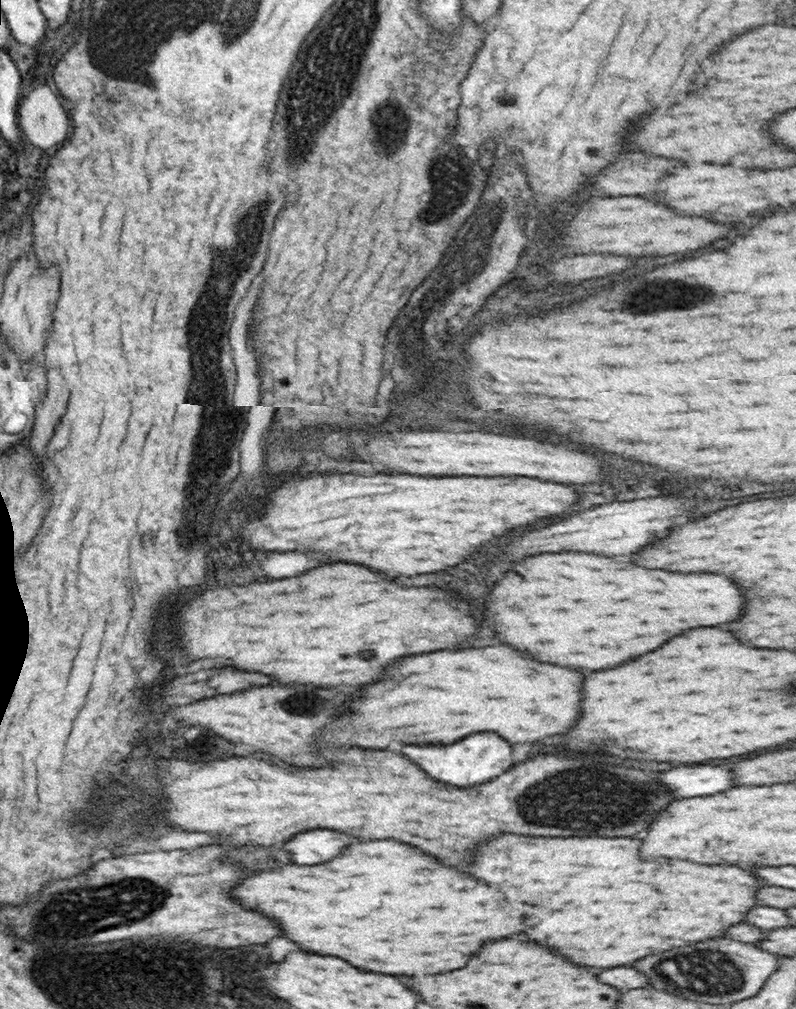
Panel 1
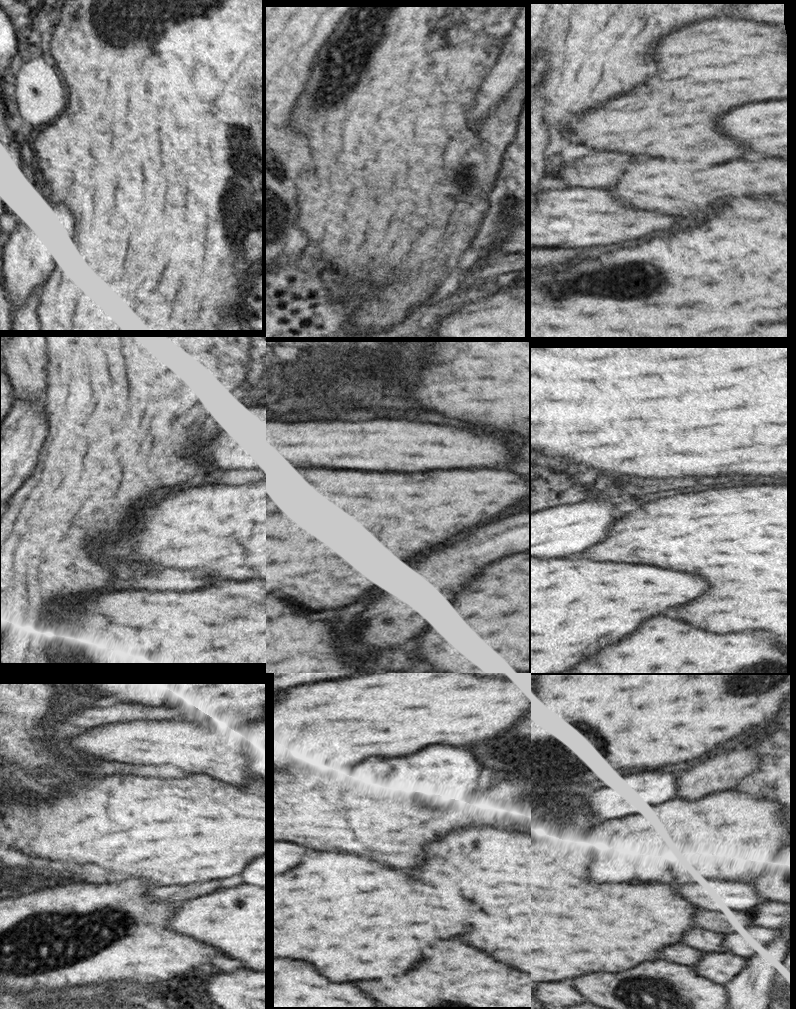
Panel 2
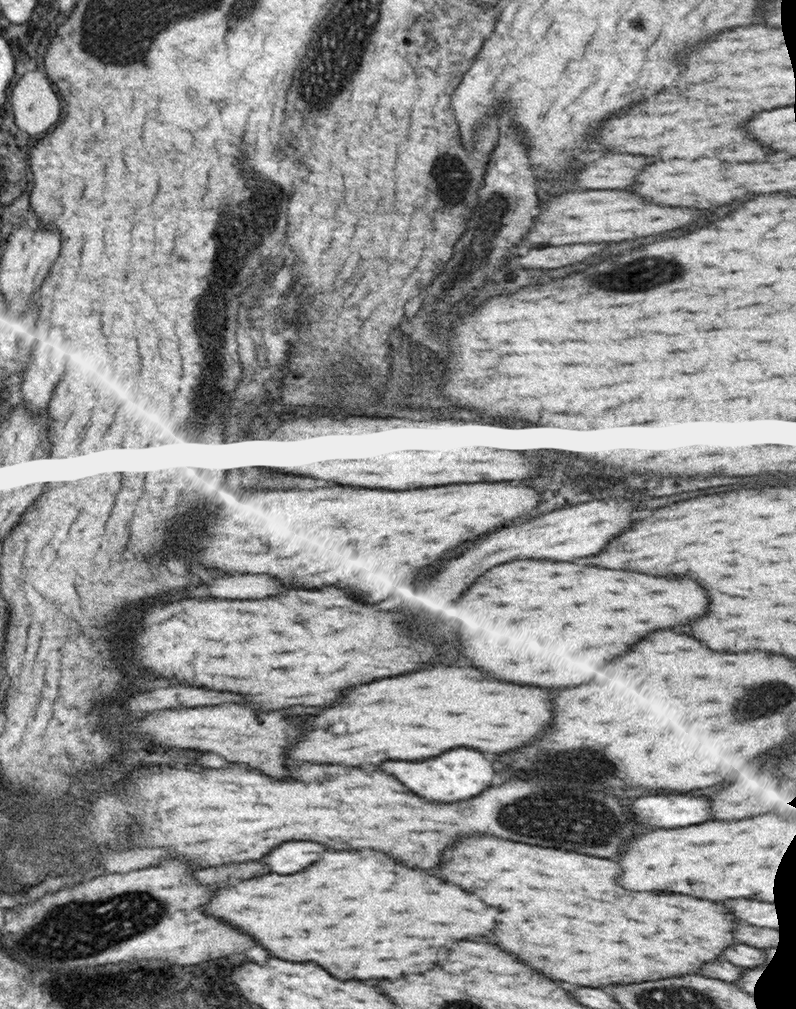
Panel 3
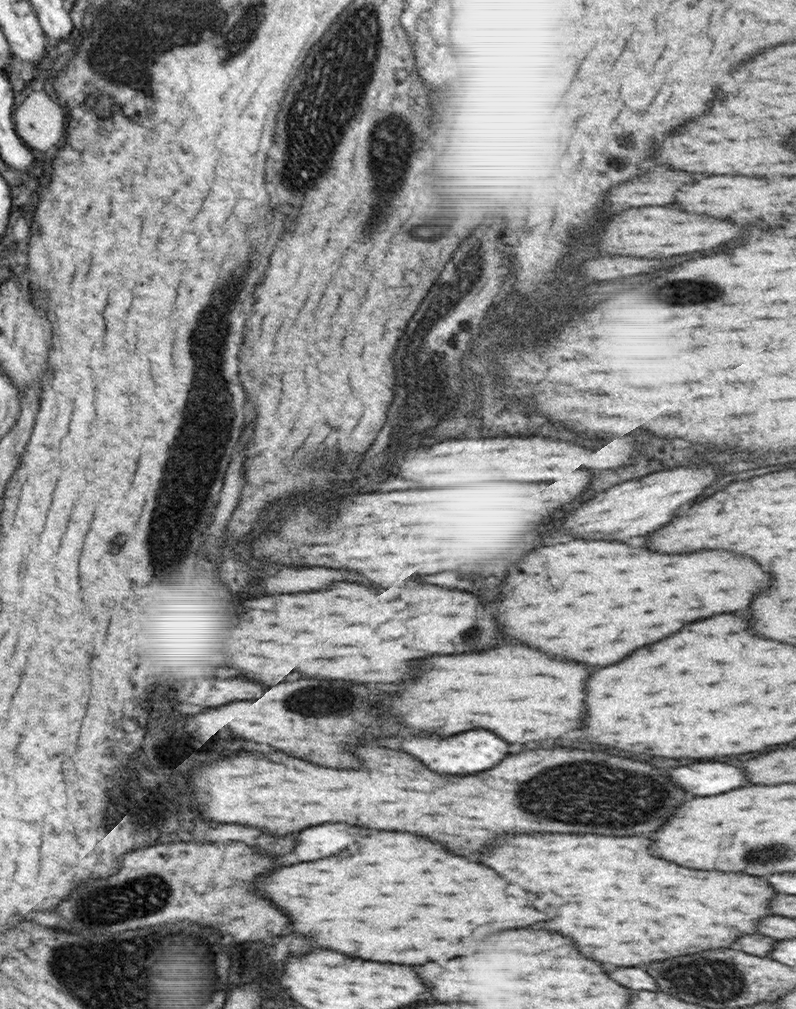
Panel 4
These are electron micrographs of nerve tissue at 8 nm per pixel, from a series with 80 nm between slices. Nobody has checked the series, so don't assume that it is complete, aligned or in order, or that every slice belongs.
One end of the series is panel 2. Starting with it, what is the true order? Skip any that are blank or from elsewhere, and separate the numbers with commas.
2, 3, 1, 4

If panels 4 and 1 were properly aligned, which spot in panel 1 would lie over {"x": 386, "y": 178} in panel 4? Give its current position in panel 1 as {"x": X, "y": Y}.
{"x": 383, "y": 162}

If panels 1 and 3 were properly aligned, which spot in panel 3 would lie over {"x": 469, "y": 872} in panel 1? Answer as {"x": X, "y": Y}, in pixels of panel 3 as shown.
{"x": 457, "y": 875}

